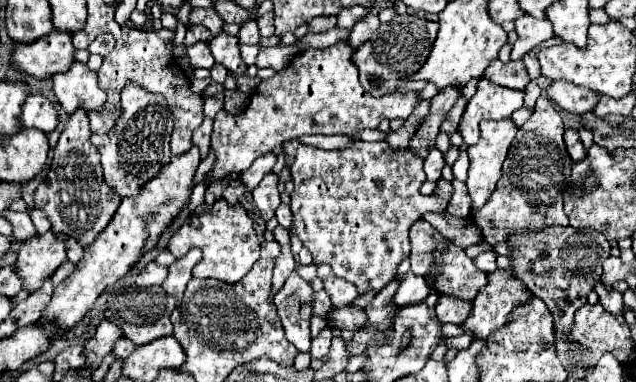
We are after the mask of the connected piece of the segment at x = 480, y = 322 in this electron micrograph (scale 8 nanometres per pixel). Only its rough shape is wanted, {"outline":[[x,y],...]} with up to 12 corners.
{"outline":[[494,270],[462,330],[488,338],[524,300],[510,270]]}

